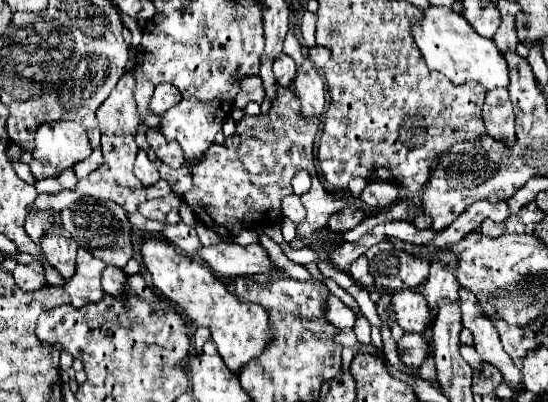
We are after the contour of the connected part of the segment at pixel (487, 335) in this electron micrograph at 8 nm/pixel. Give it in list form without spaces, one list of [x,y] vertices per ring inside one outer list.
[[[461,288],[459,290],[459,304],[461,304],[463,326],[473,332],[475,350],[481,354],[481,360],[495,364],[505,374],[505,380],[511,386],[517,386],[521,380],[519,368],[513,364],[509,354],[503,350],[497,330],[493,328],[493,322],[479,310],[477,298],[471,296],[471,292],[467,288]]]

